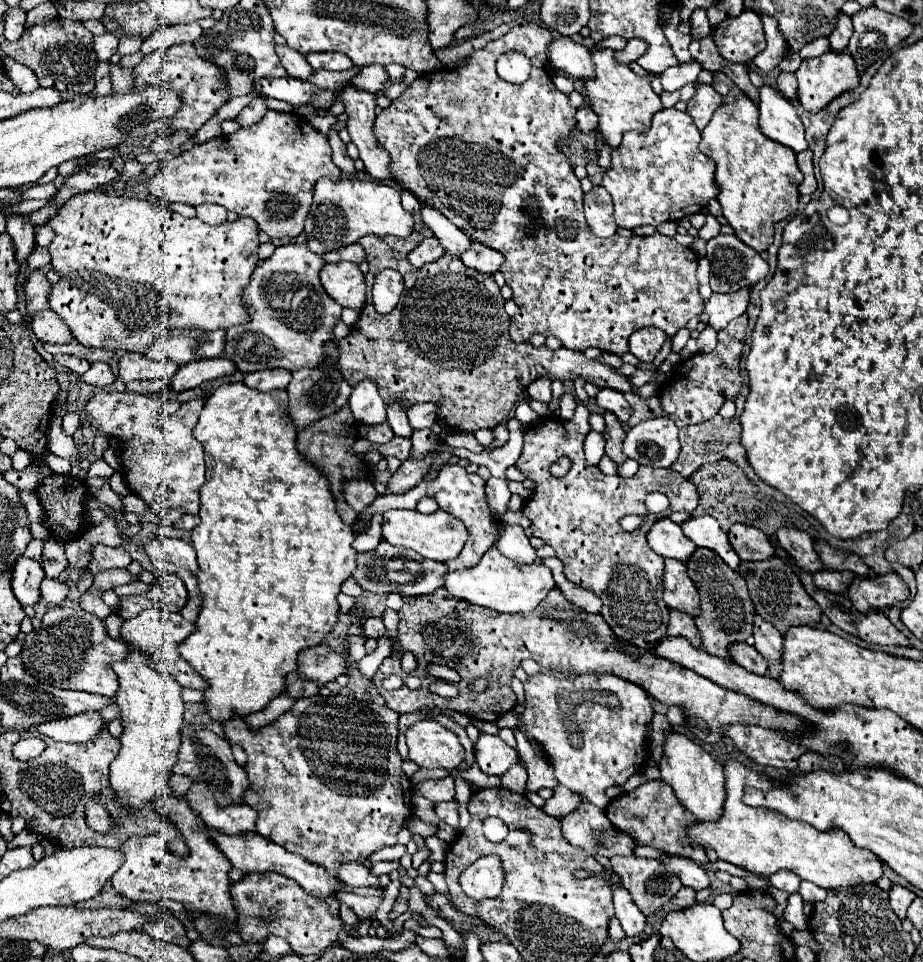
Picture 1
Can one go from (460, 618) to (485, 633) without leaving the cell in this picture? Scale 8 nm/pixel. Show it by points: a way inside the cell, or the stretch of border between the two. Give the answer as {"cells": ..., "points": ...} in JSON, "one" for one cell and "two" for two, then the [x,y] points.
{"cells":"one","points":[[469,635]]}

